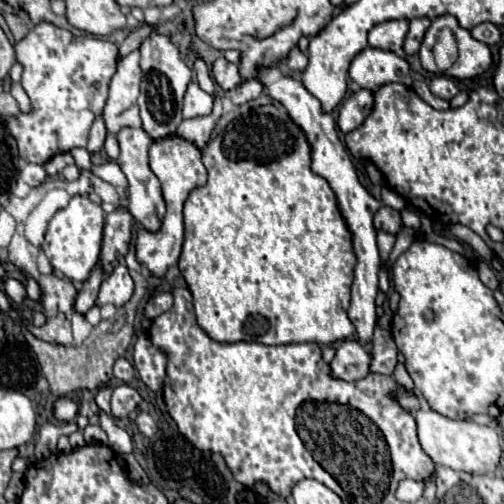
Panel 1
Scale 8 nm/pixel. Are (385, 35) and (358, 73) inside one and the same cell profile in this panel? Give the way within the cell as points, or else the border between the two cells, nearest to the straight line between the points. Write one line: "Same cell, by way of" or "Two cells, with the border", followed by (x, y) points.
Two cells, with the border (369, 45), (372, 46), (372, 48), (379, 48), (380, 50), (395, 52), (398, 56), (406, 57)

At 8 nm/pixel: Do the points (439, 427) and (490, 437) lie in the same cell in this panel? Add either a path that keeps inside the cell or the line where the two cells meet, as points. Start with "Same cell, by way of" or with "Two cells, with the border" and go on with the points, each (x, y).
Same cell, by way of (465, 428)

